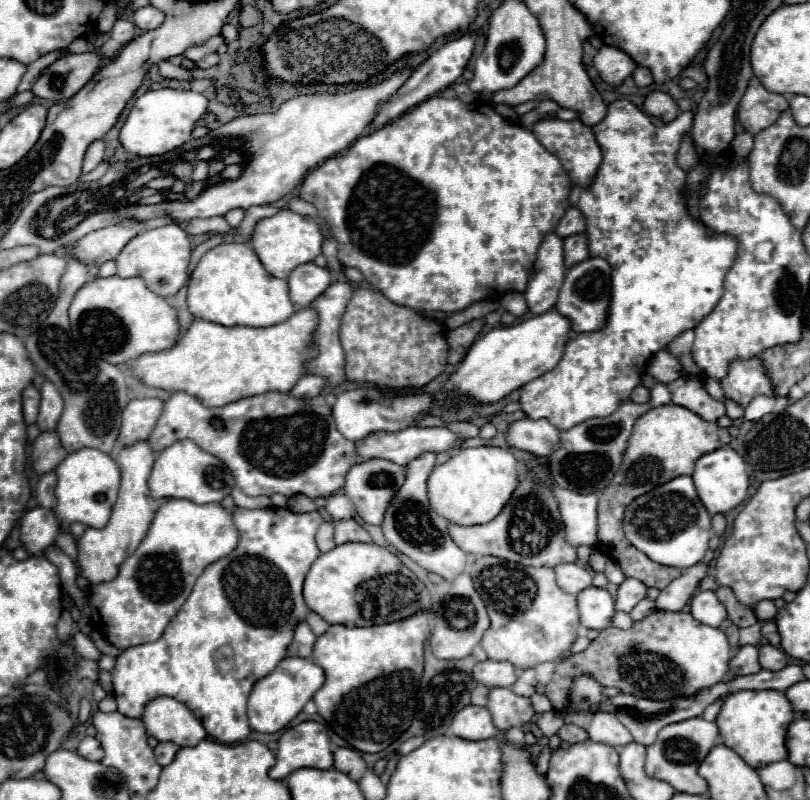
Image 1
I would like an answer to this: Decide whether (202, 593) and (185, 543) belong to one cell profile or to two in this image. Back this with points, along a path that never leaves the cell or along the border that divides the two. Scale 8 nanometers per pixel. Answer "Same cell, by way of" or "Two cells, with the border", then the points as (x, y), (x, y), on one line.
Two cells, with the border (172, 619), (179, 612), (185, 600), (191, 595), (195, 582), (205, 571), (205, 568), (231, 554)

